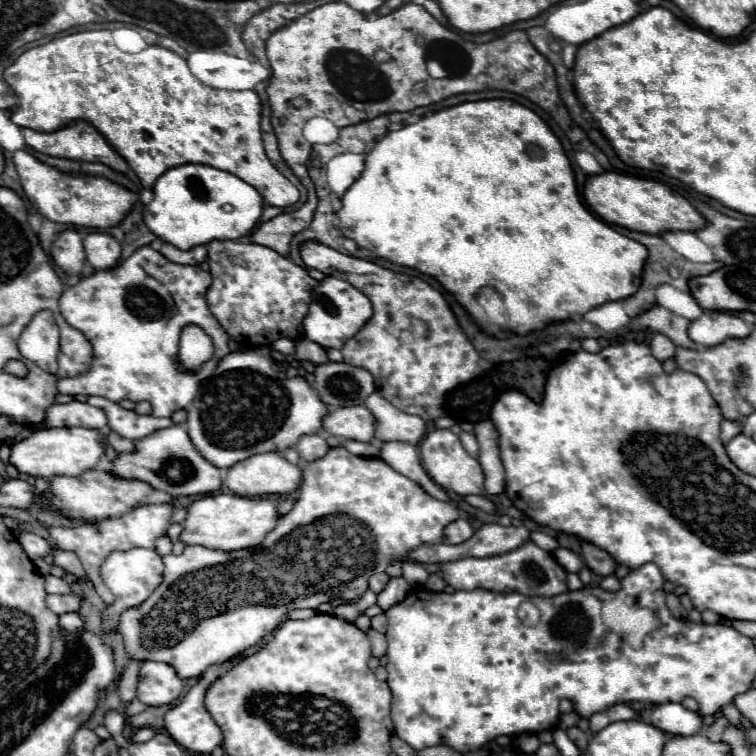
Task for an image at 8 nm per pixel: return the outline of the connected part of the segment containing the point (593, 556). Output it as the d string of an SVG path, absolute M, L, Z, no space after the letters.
M580 542L582 546L582 558L586 562L586 566L600 576L612 576L616 570L616 562L612 560L612 556L600 548L596 548L590 542Z

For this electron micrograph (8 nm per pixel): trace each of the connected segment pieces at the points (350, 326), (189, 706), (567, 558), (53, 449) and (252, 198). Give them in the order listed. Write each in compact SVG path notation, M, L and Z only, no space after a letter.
M328 276L312 290L312 304L304 318L304 334L308 340L314 340L324 348L342 348L346 340L354 338L364 328L372 312L370 300L360 290L346 280Z
M194 686L186 698L164 716L166 732L186 750L210 754L222 744L222 730L204 708L204 688Z
M558 548L558 564L562 564L566 572L578 572L584 566L582 558L568 548Z
M48 428L36 430L28 438L12 444L10 462L18 468L18 472L28 476L80 476L82 472L94 470L98 458L106 452L106 436L100 430L90 428Z
M182 164L156 180L154 200L146 208L144 222L160 240L190 250L212 240L240 240L246 236L256 226L264 200L250 184L230 172L204 164Z

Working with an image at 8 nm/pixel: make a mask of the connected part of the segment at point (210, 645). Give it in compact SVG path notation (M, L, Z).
M338 446L332 448L322 460L316 462L304 462L302 464L302 486L296 498L294 508L282 516L276 524L276 528L272 532L266 534L264 542L256 548L246 548L246 550L236 550L236 552L222 552L222 550L210 550L204 546L186 546L184 552L180 556L168 554L164 556L164 580L162 584L152 592L152 596L142 602L140 606L134 606L130 610L126 610L120 616L120 634L124 638L124 648L128 652L128 656L132 660L154 660L154 662L166 662L170 664L180 678L202 678L202 674L214 666L214 664L224 664L226 660L238 656L240 652L250 650L252 646L260 644L264 640L264 636L268 636L278 624L282 624L286 620L286 612L292 608L316 608L318 604L324 602L334 602L334 600L342 600L342 602L352 602L358 600L366 590L368 590L368 578L372 574L384 572L386 566L390 564L390 560L394 558L408 558L408 552L414 550L420 544L438 544L442 542L442 532L446 528L446 524L462 518L462 510L456 502L442 502L432 498L430 494L424 492L424 488L416 482L412 482L410 478L402 476L400 472L396 472L390 464L386 464L382 458L364 458L364 456L354 456L350 454L346 448Z

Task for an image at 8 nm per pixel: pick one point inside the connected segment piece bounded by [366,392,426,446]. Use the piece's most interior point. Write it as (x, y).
(394, 425)

